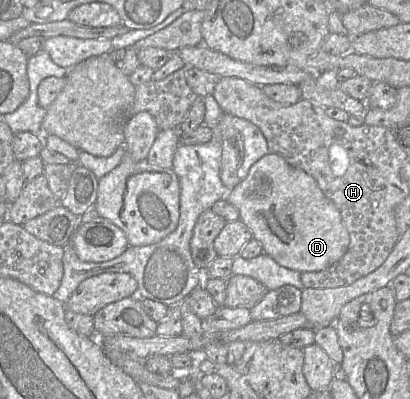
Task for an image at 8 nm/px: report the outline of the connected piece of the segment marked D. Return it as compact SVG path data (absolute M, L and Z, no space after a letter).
M269 152L261 157L252 165L246 178L229 190L224 199L239 210L239 220L260 242L263 253L285 268L300 273L325 270L339 261L348 249L350 236L338 208L324 195L312 176L291 166L278 154Z

